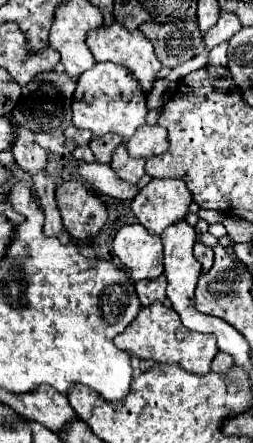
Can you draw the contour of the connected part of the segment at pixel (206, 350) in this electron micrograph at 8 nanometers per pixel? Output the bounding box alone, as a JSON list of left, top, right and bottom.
[113,303,219,375]

